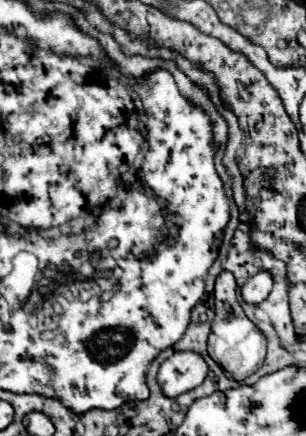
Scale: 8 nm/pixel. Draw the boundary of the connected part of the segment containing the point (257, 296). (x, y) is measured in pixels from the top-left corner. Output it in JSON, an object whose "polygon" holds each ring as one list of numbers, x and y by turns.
{"polygon":[[260,270,242,286,242,298,250,304,260,304,272,290,272,274,268,270]]}

